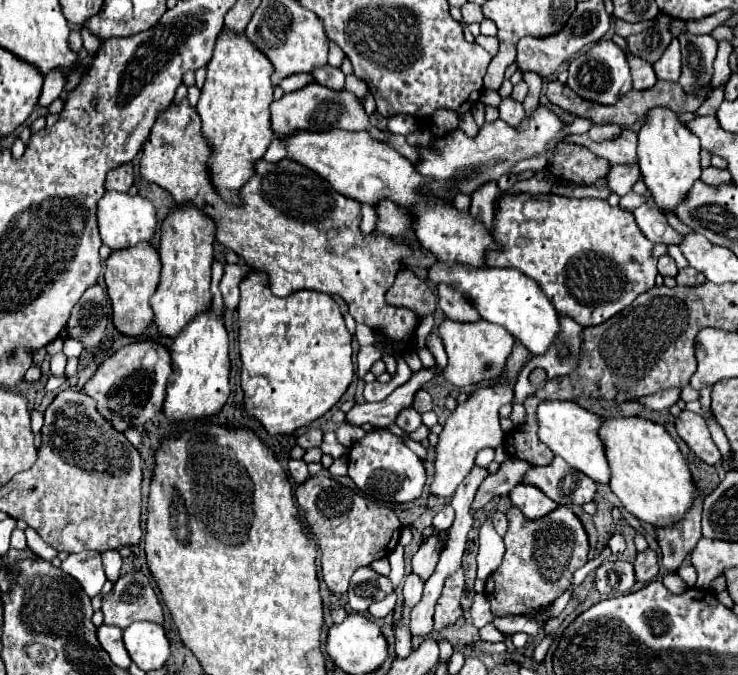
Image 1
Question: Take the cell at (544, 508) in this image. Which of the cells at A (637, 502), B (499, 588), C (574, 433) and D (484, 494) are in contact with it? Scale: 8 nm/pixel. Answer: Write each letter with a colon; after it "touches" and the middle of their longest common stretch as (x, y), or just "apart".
A: apart
B: touches (533, 518)
C: apart
D: touches (514, 487)

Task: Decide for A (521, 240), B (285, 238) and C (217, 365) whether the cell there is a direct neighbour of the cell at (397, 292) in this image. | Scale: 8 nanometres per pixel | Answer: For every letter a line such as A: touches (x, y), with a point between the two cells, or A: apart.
A: apart
B: touches (399, 305)
C: apart

